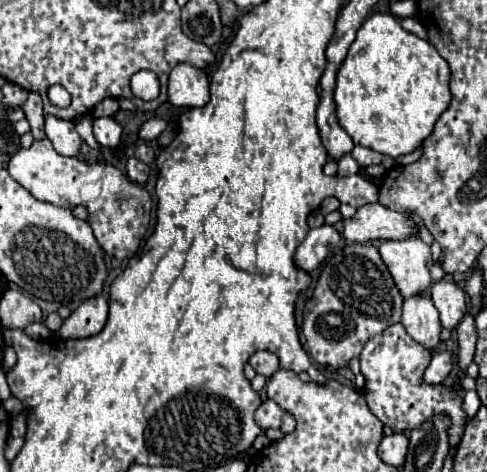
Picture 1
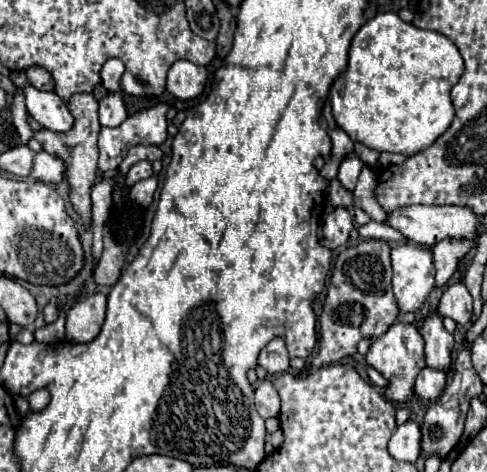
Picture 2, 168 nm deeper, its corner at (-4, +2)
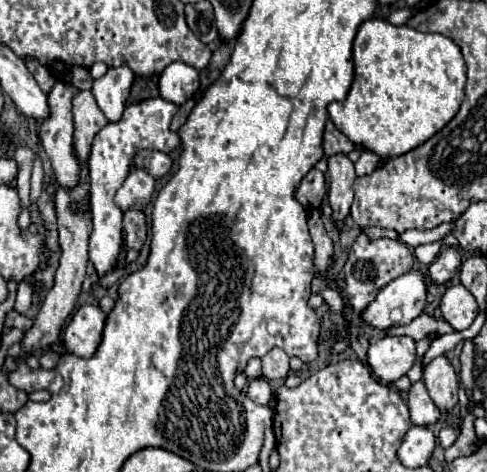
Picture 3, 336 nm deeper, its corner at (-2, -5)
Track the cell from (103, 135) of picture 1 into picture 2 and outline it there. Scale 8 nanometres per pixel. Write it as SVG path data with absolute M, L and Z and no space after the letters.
M122 90L108 92L100 100L100 124L102 126L120 126L126 120L126 106Z

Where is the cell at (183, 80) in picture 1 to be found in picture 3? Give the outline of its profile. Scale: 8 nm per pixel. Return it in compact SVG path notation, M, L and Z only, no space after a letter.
M182 61L170 63L160 75L160 95L176 105L186 103L200 87L198 71Z

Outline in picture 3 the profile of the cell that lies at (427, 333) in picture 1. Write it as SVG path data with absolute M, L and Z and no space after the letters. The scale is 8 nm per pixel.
M440 355L424 367L424 383L442 413L452 413L458 403L458 377L448 357Z

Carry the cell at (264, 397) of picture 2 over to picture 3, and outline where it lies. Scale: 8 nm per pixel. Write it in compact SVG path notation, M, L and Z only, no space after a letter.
M258 377L258 379L252 379L252 381L248 383L248 397L250 397L254 403L258 403L258 405L268 407L270 401L272 401L272 397L274 397L274 391L272 391L270 383L264 381L264 377Z

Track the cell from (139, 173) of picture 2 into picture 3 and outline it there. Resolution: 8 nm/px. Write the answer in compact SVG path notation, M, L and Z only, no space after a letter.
M134 169L116 193L116 203L122 211L130 207L142 209L154 193L154 177L142 169Z

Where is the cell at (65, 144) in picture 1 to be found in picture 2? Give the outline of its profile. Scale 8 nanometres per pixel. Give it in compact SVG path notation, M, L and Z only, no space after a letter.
M10 72L10 80L24 92L26 110L36 122L54 132L66 132L72 128L74 118L56 92L42 92L32 88L32 84L28 84L26 72Z

